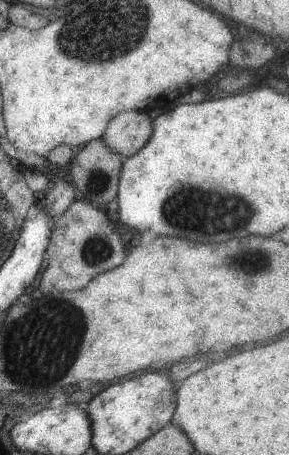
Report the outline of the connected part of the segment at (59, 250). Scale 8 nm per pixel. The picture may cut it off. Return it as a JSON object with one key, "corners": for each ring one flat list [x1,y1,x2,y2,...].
{"corners":[[76,198,57,218,53,219,44,250,46,267,38,283,38,289,42,291,42,295,53,291,68,292,84,289,94,275,108,271,124,261,126,254,122,239,108,223,105,214,104,209]]}

